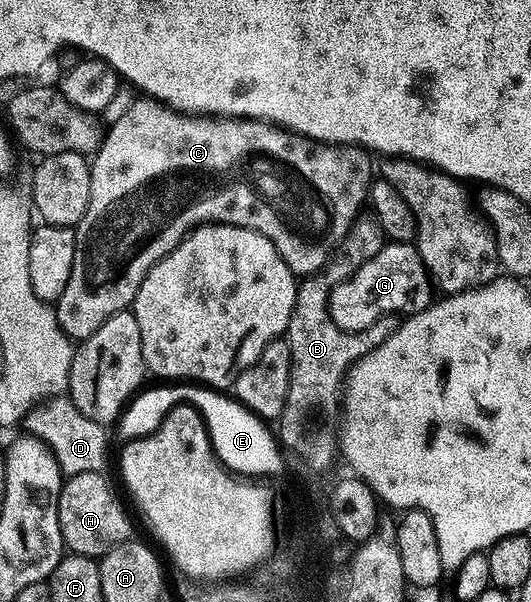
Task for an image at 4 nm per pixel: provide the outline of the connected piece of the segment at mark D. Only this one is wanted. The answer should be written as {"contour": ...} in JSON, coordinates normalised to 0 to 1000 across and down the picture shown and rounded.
{"contour":[[[128,658],[98,659],[77,668],[53,686],[40,706],[49,721],[83,733],[121,791],[190,786],[196,781],[202,762],[200,711],[156,689]]]}

